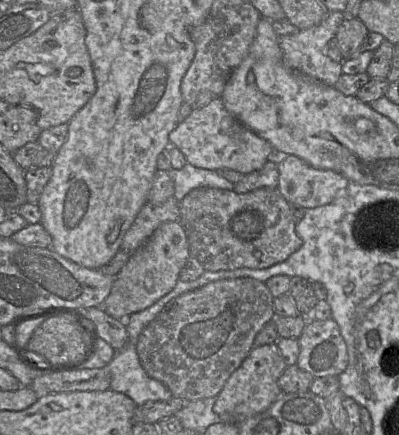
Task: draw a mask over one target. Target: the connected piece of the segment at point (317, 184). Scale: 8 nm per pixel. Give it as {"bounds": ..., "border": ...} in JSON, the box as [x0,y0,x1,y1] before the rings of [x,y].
{"bounds":[277,155,349,209],"border":[[[295,155],[280,156],[277,190],[289,202],[311,209],[331,203],[349,180],[332,170],[317,169]]]}

